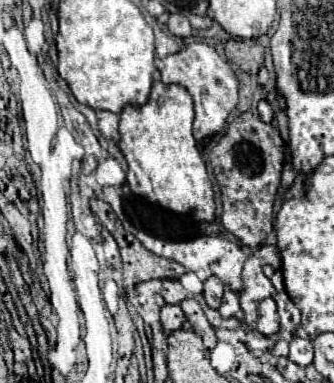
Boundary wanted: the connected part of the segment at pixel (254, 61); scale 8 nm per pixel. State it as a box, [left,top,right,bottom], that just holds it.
[225,40,263,74]

